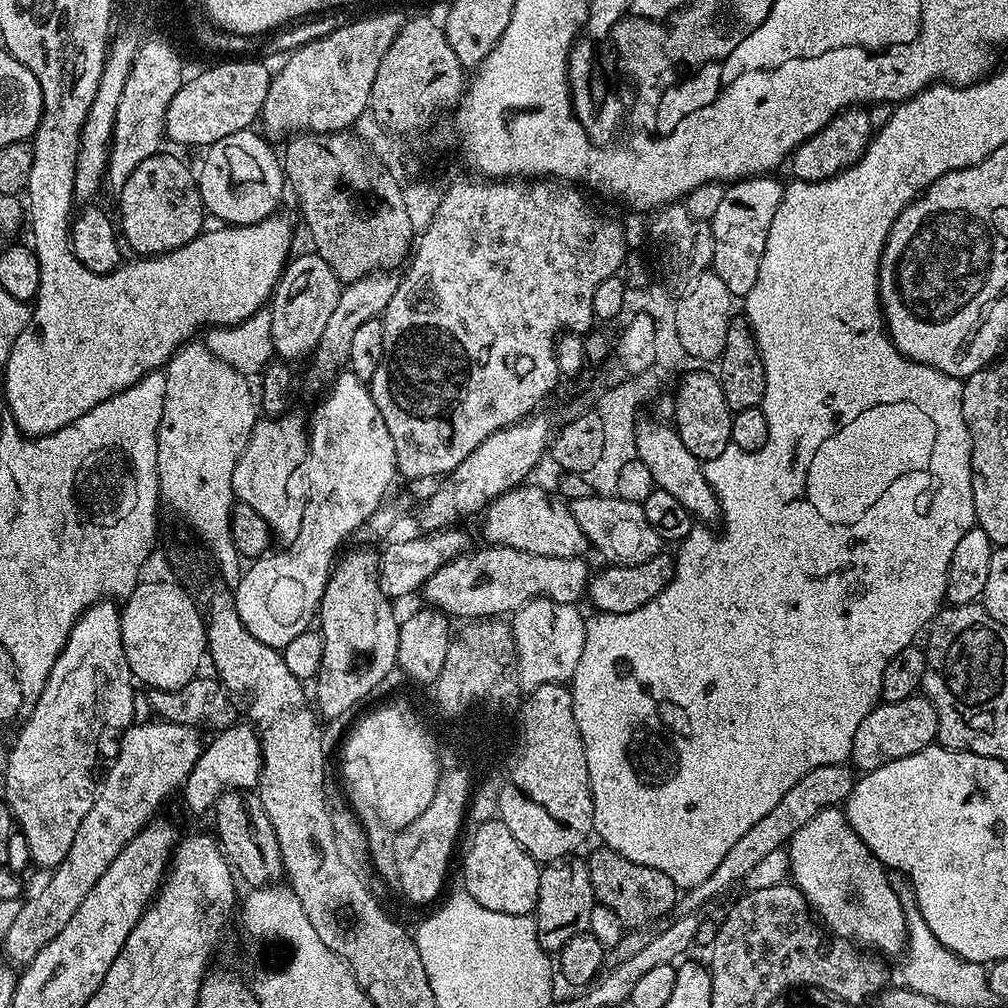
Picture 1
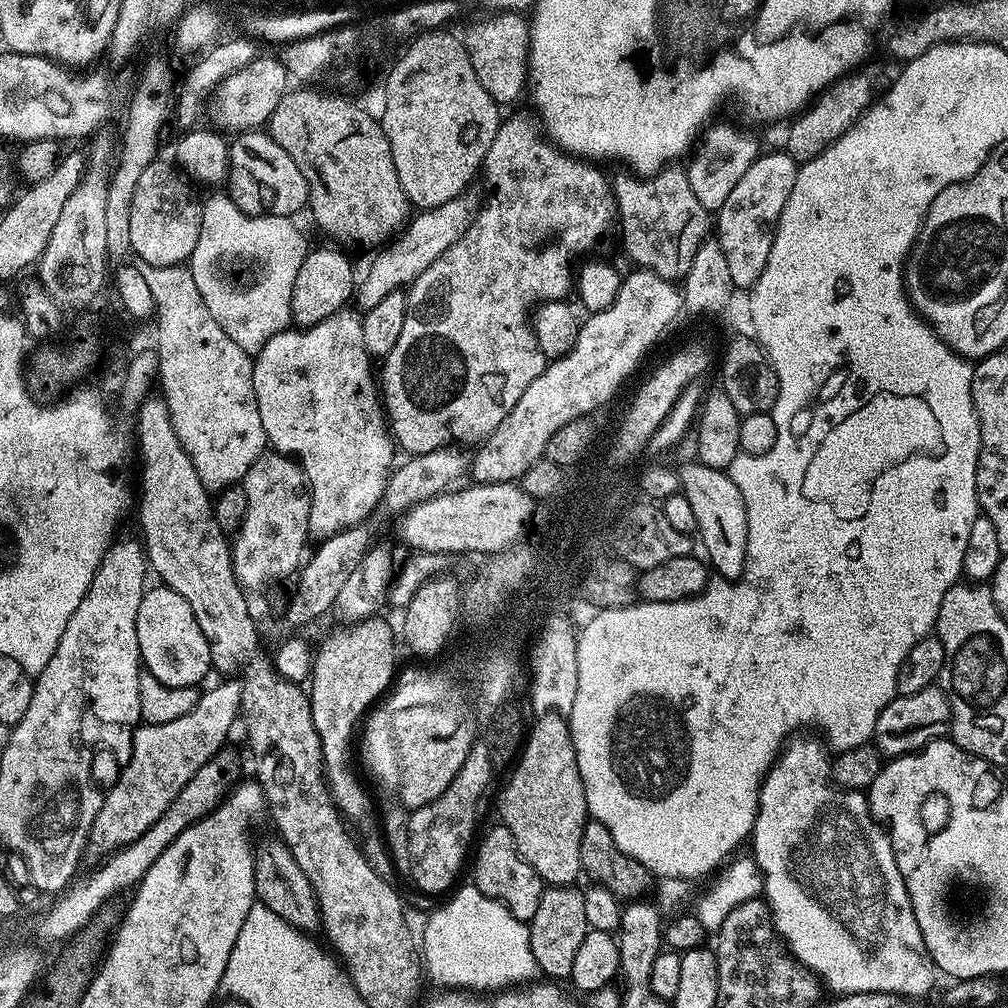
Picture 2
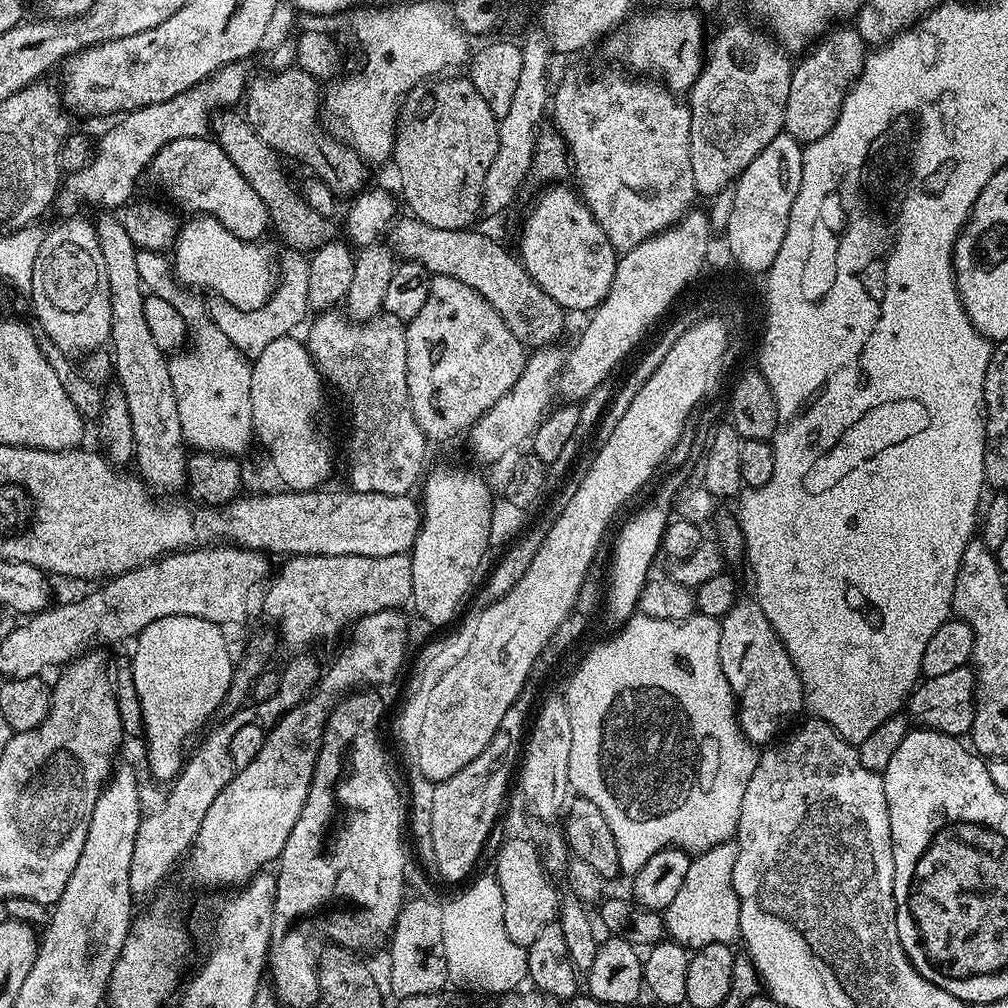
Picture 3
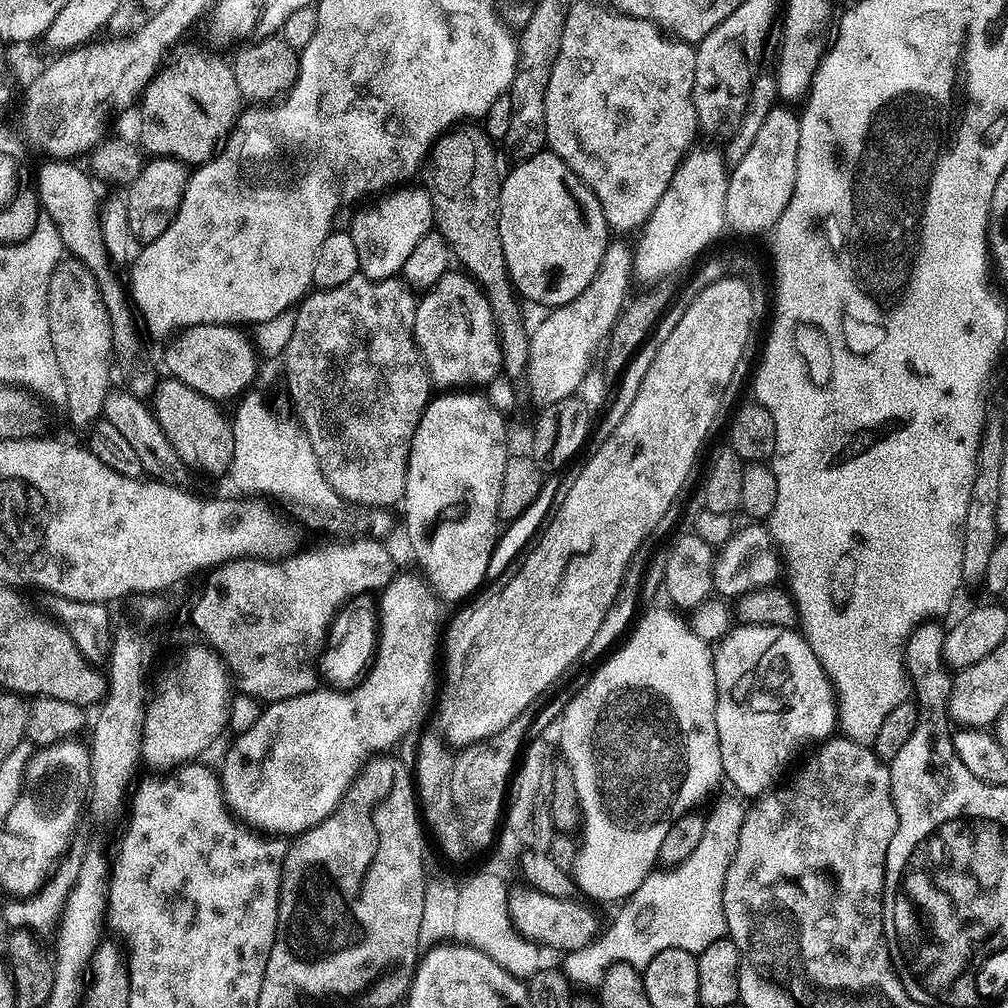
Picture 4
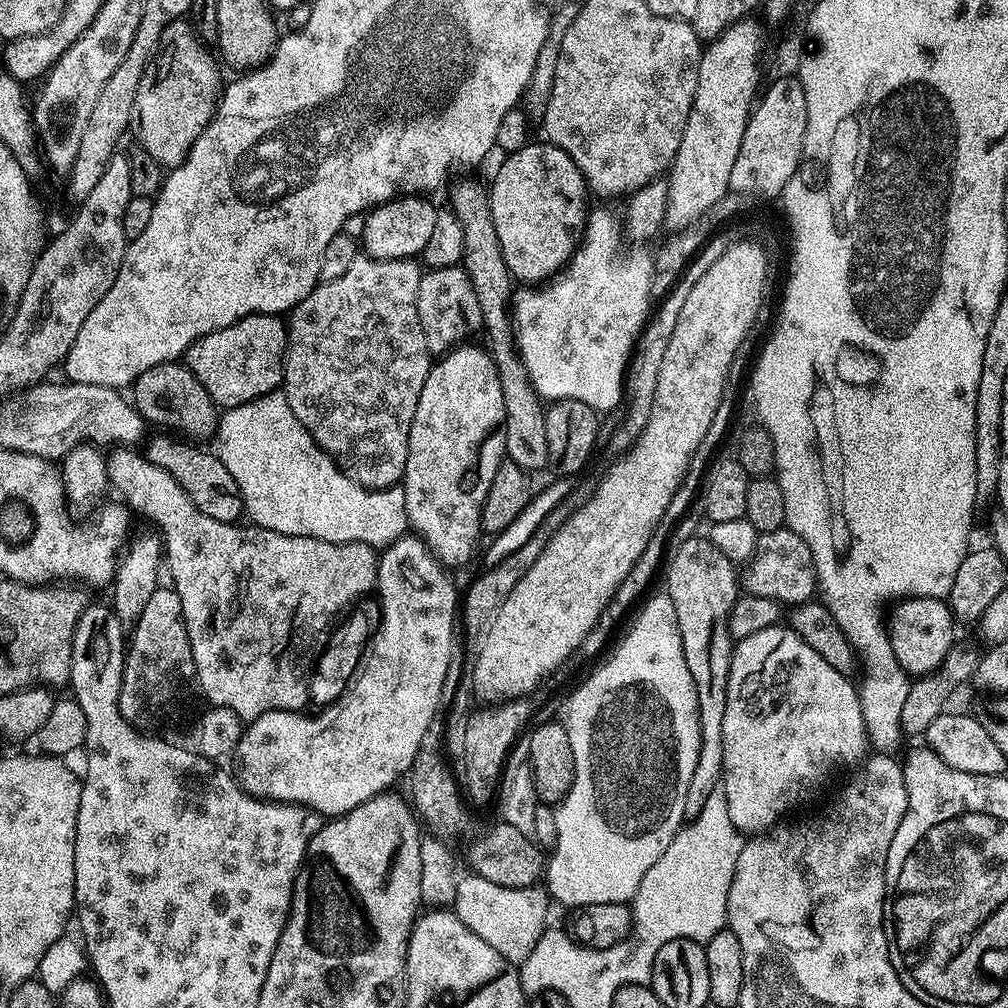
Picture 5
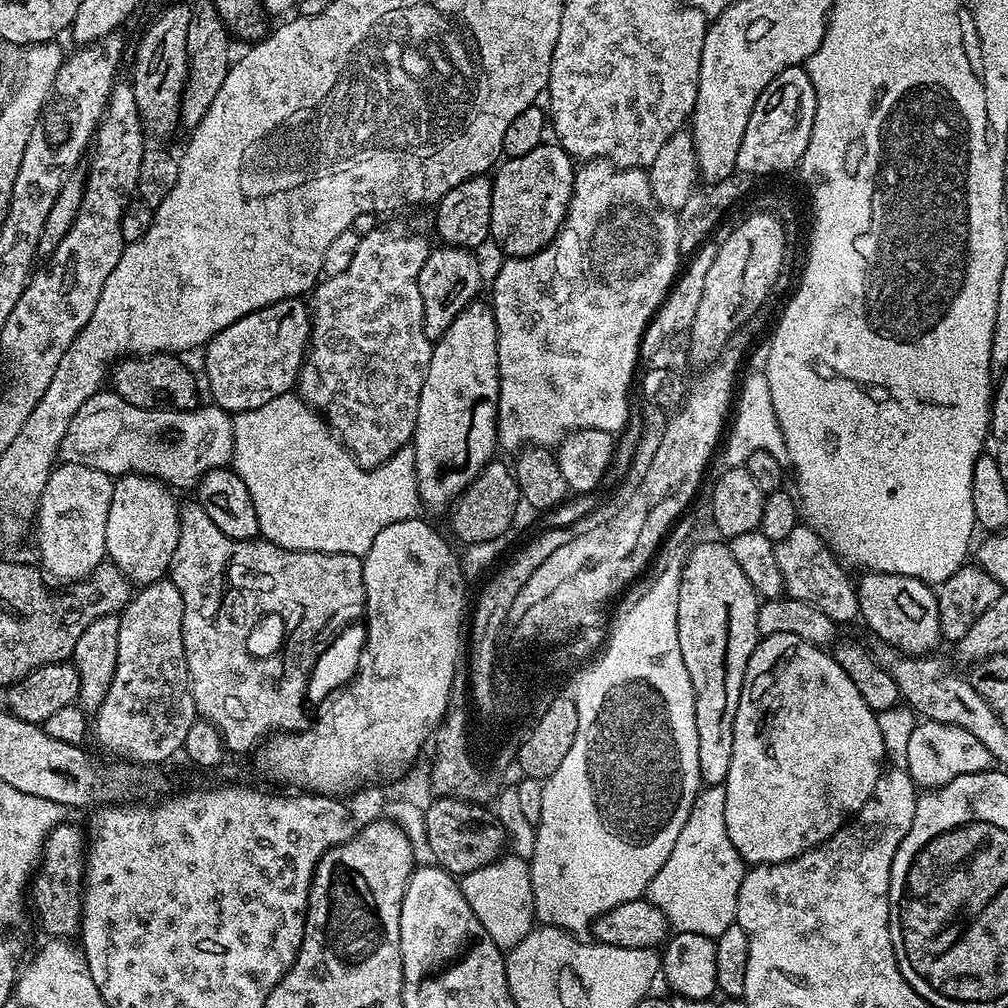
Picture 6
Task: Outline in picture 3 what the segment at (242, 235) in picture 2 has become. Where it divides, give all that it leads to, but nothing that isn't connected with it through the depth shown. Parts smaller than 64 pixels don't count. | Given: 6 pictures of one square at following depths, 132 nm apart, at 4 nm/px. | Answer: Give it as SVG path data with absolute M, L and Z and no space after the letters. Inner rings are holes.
M307 263L288 264L284 268L283 274L279 277L278 287L272 293L271 300L254 310L238 309L230 306L226 301L219 298L213 299L210 304L210 315L212 321L230 338L230 342L245 357L255 358L270 346L278 338L295 333L296 327L300 324L300 319L310 312L308 306L308 266Z

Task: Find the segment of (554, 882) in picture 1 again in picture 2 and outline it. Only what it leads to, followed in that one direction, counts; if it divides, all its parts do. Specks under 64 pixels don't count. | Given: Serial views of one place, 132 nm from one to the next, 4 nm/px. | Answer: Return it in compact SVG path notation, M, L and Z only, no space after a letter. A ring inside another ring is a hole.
M570 886L545 887L538 902L538 911L528 924L530 950L534 954L536 967L545 977L556 982L564 982L571 977L578 946L582 946L582 938L586 938L590 931L586 922L584 893L580 890L574 891L576 890Z

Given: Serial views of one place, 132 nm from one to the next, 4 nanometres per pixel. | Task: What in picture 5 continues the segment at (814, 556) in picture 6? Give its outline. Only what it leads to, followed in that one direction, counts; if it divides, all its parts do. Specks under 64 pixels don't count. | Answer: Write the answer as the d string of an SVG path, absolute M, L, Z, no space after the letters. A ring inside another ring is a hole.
M786 526L757 535L756 549L744 570L742 588L745 593L772 599L784 606L802 604L811 599L816 590L816 574L810 548L798 534L794 534Z

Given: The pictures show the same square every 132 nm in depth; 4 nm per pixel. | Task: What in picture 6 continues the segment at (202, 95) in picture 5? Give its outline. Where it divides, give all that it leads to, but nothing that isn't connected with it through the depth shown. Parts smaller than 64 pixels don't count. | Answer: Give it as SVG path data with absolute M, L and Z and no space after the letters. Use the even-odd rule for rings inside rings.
M172 4L164 8L148 24L136 48L136 65L132 68L130 83L134 102L138 102L140 118L145 129L156 136L168 136L180 124L180 99L188 81L186 30L190 30L191 7Z

